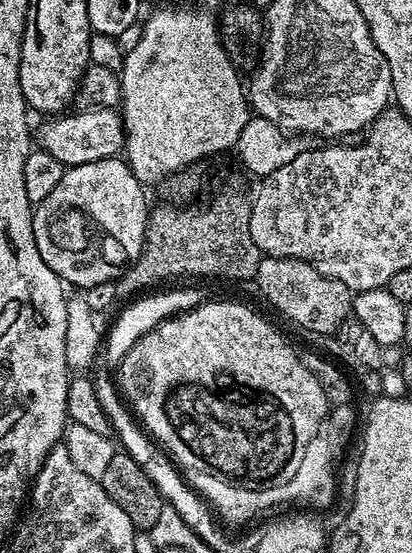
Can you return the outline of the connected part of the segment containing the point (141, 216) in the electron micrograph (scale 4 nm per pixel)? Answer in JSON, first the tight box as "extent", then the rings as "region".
{"extent":[33,157,150,290],"region":[[[114,157],[71,165],[63,171],[60,183],[42,204],[35,207],[33,232],[40,256],[67,285],[87,290],[98,284],[117,281],[118,277],[139,260],[146,244],[147,222],[150,205],[146,200],[145,187],[140,183],[125,159]]]}

